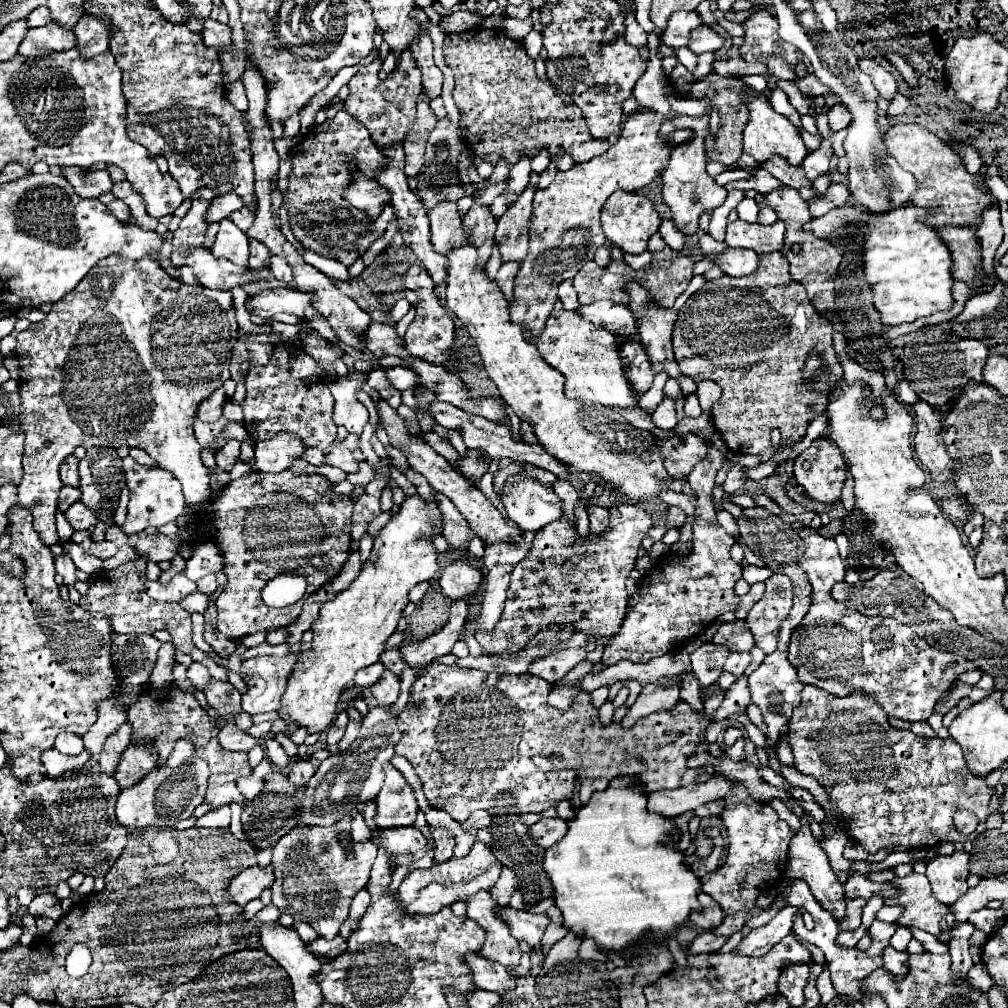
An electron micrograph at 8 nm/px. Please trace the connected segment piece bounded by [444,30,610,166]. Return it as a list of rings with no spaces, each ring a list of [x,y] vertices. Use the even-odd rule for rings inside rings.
[[[472,30],[466,32],[466,48],[462,50],[460,36],[462,34],[446,36],[444,56],[456,78],[454,102],[460,108],[464,138],[474,156],[492,164],[506,160],[508,166],[514,166],[514,160],[518,160],[522,152],[532,158],[546,148],[550,158],[570,154],[574,162],[580,164],[610,148],[608,140],[590,136],[576,104],[566,104],[548,82],[536,76],[534,60],[520,42],[508,38],[504,32]]]

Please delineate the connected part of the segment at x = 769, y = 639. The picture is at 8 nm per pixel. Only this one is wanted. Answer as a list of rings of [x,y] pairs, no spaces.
[[[774,574],[766,580],[764,598],[750,610],[746,622],[754,642],[770,654],[776,650],[780,622],[792,606],[792,584],[784,574]]]

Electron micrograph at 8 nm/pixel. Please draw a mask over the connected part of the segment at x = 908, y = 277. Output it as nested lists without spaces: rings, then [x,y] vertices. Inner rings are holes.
[[[846,204],[834,208],[820,218],[812,218],[804,224],[806,230],[814,232],[818,238],[836,238],[862,236],[862,264],[872,290],[874,308],[880,312],[884,326],[898,326],[904,322],[914,322],[916,318],[930,316],[940,310],[950,310],[954,304],[952,298],[952,274],[950,274],[950,252],[944,242],[938,238],[934,228],[918,220],[920,214],[926,214],[924,208],[894,208],[880,214],[868,214],[868,208]],[[860,224],[866,228],[860,232]]]

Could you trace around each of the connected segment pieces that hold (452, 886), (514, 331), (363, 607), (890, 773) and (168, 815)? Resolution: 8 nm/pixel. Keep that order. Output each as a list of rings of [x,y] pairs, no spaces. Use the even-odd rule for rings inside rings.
[[[476,842],[466,858],[450,858],[448,862],[434,864],[428,870],[410,872],[398,888],[398,904],[402,914],[434,914],[444,906],[452,906],[458,900],[466,900],[480,890],[490,890],[502,872],[502,864],[496,860],[492,850]]]
[[[470,244],[462,248],[454,248],[448,252],[448,286],[446,286],[446,302],[444,306],[454,312],[466,330],[470,332],[476,348],[480,350],[482,364],[488,372],[488,378],[498,386],[502,400],[512,406],[520,420],[532,424],[532,430],[544,450],[568,466],[574,466],[582,472],[598,476],[610,488],[618,490],[624,498],[632,502],[642,502],[650,498],[658,498],[660,490],[670,490],[670,474],[664,468],[660,446],[652,444],[652,434],[648,430],[638,430],[630,422],[626,422],[618,412],[602,404],[578,404],[578,400],[568,400],[564,393],[565,378],[556,368],[550,368],[546,360],[542,360],[538,348],[532,342],[526,342],[522,336],[522,326],[510,322],[508,302],[504,294],[498,290],[494,280],[488,280],[484,268],[476,266],[478,250]]]
[[[418,494],[410,496],[404,500],[402,508],[398,514],[392,516],[392,520],[380,530],[380,534],[374,538],[374,548],[372,548],[372,556],[370,560],[364,564],[362,572],[358,574],[358,578],[350,584],[350,588],[346,588],[344,592],[340,592],[334,600],[322,604],[318,618],[312,624],[312,650],[304,652],[290,676],[288,676],[288,686],[286,692],[280,698],[280,708],[278,708],[278,716],[286,722],[286,724],[296,724],[298,728],[306,728],[310,734],[314,732],[324,732],[336,718],[336,704],[340,698],[342,688],[354,680],[354,674],[374,662],[378,662],[384,644],[388,640],[390,634],[394,634],[398,620],[402,616],[402,610],[408,606],[408,592],[410,588],[414,588],[416,584],[424,582],[424,580],[432,580],[434,574],[438,572],[438,562],[436,562],[436,548],[432,544],[432,540],[424,540],[420,538],[424,536],[436,536],[440,534],[440,510],[436,506],[436,502],[426,504]],[[428,520],[436,520],[438,526],[430,528]]]
[[[804,686],[802,702],[788,722],[788,734],[796,768],[806,776],[816,778],[818,784],[828,790],[830,802],[836,804],[848,824],[850,838],[866,852],[874,854],[888,844],[896,844],[898,850],[916,850],[924,846],[932,848],[942,842],[973,841],[978,832],[969,836],[960,834],[952,824],[952,814],[966,808],[976,814],[980,820],[978,826],[982,822],[985,824],[989,815],[988,802],[994,790],[986,786],[984,778],[976,778],[968,772],[962,748],[954,744],[952,738],[922,740],[912,732],[892,728],[880,704],[864,692],[836,698],[816,686]]]
[[[178,740],[166,764],[154,768],[150,776],[142,778],[138,784],[124,788],[118,794],[116,816],[118,822],[126,828],[148,828],[148,826],[174,826],[178,820],[192,816],[194,808],[204,802],[204,792],[208,784],[208,764],[206,760],[194,756],[194,744],[190,740]]]

